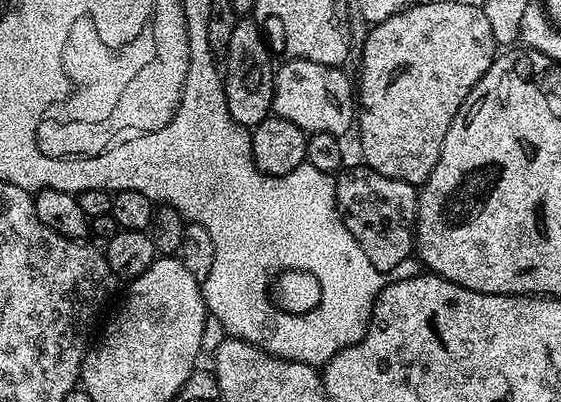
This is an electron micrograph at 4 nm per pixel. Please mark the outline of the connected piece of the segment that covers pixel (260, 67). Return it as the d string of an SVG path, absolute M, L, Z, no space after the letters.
M248 19L237 20L236 29L231 32L229 46L222 56L224 62L224 98L228 114L238 125L255 127L272 113L272 79L274 64L268 58L269 46L261 30Z

